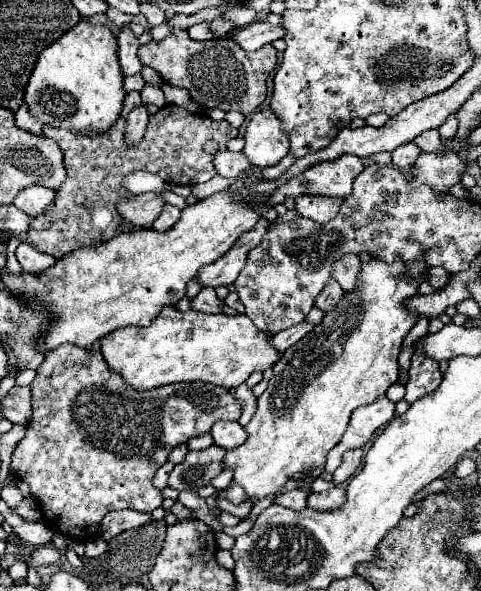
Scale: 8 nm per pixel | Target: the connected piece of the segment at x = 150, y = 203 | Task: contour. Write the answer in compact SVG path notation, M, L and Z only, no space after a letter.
M143 193L143 195L133 195L129 199L121 199L117 203L117 211L127 223L135 227L151 227L159 217L163 205L165 201L161 193Z

